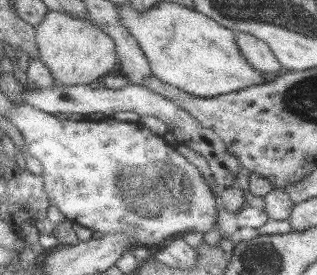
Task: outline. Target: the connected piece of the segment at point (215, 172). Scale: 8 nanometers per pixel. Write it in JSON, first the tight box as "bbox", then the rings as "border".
{"bbox":[22,84,242,196],"border":[[[54,84],[53,87],[47,89],[29,88],[27,92],[22,91],[22,98],[24,103],[37,110],[43,111],[47,114],[81,114],[83,118],[88,115],[97,114],[102,117],[112,117],[113,113],[117,112],[133,112],[139,117],[152,116],[160,119],[168,129],[168,132],[174,136],[177,144],[185,145],[199,153],[203,159],[208,163],[209,171],[211,171],[211,179],[213,179],[214,191],[218,196],[224,189],[237,185],[235,177],[242,168],[238,159],[227,151],[224,142],[218,135],[209,128],[203,127],[195,118],[188,115],[181,107],[173,105],[171,100],[168,100],[162,95],[149,91],[141,84],[127,84],[121,89],[107,89],[98,87],[92,89],[87,84],[81,85],[63,85]]]}

